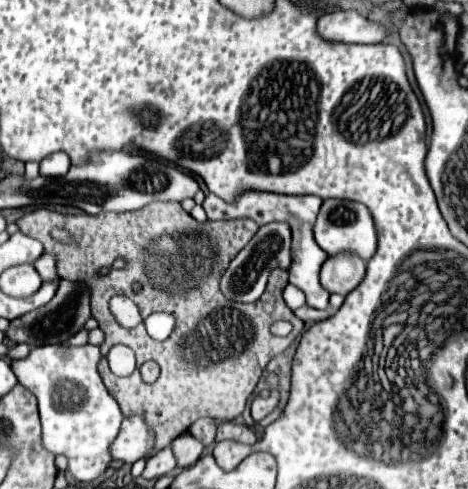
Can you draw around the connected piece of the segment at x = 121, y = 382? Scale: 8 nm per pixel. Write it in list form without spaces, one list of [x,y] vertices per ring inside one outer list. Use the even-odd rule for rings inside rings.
[[[153,202],[141,210],[133,212],[101,212],[101,214],[77,214],[77,216],[63,216],[51,210],[35,210],[31,214],[21,216],[17,222],[19,230],[27,236],[35,236],[43,246],[47,254],[53,254],[57,258],[57,274],[59,278],[83,282],[91,292],[91,314],[99,322],[99,328],[105,332],[105,340],[99,346],[101,348],[101,360],[99,360],[99,374],[109,390],[109,394],[117,400],[121,406],[121,412],[129,416],[141,416],[151,432],[155,432],[155,446],[149,456],[153,456],[157,450],[169,446],[177,436],[189,430],[189,426],[197,418],[215,418],[215,420],[235,420],[247,404],[247,398],[255,390],[263,368],[267,362],[281,354],[303,330],[303,320],[299,320],[283,302],[283,288],[287,286],[287,270],[275,268],[269,274],[267,288],[263,296],[255,304],[239,304],[225,300],[225,296],[219,292],[219,278],[229,266],[229,262],[245,248],[245,244],[253,238],[257,232],[257,224],[253,220],[227,220],[227,222],[211,222],[205,224],[195,222],[179,202]],[[53,228],[65,228],[73,236],[73,244],[65,244],[61,240],[51,238]],[[117,258],[125,260],[125,268],[121,270],[109,270],[109,274],[99,274],[101,268],[111,266]],[[133,284],[141,284],[141,290],[135,292]],[[115,294],[123,294],[131,298],[141,318],[147,318],[153,312],[167,312],[175,316],[175,328],[171,336],[163,342],[153,340],[145,326],[139,324],[131,332],[121,328],[115,318],[109,312],[109,300]],[[275,320],[289,320],[293,324],[293,332],[285,338],[277,338],[269,332],[269,326]],[[115,344],[129,346],[137,356],[137,368],[129,378],[115,376],[107,366],[107,352]],[[147,360],[155,360],[161,366],[161,376],[153,384],[145,384],[139,366]]]

